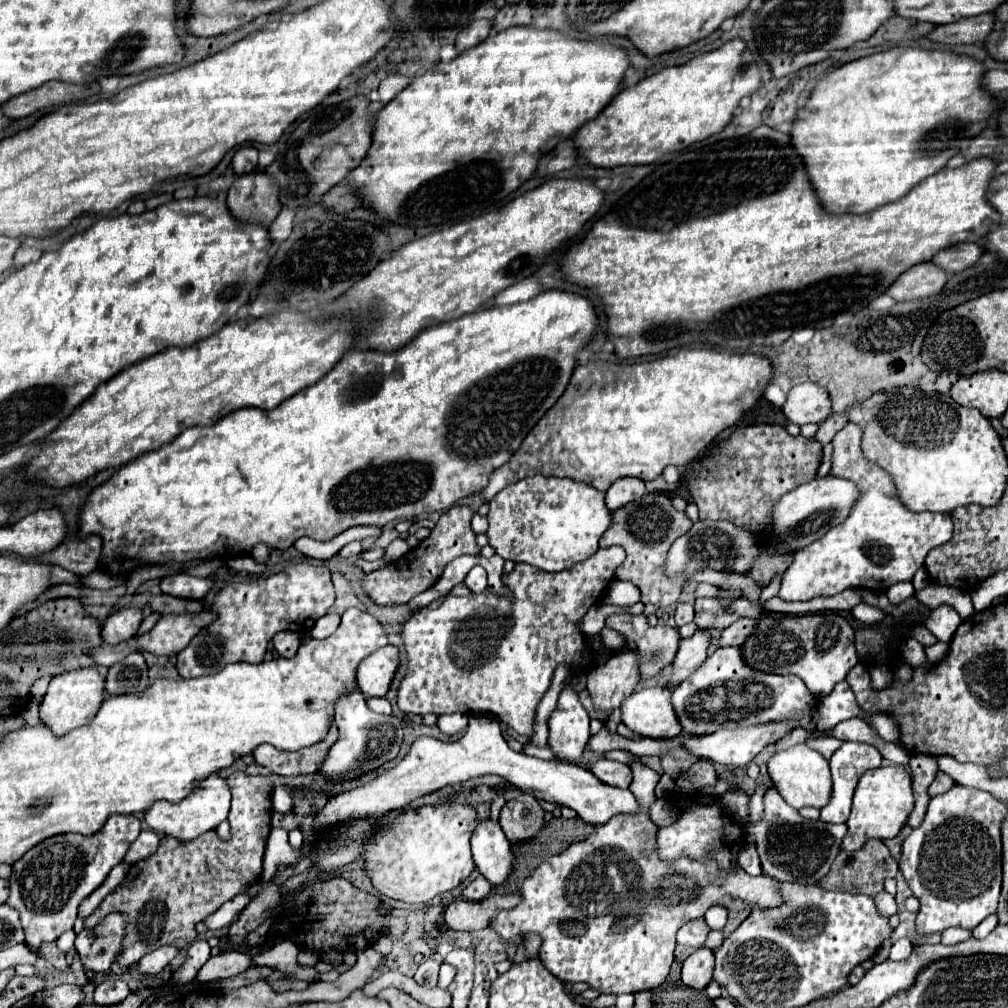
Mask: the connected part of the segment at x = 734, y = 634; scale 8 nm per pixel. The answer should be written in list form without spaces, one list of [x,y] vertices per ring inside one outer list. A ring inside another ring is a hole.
[[[738,619],[734,621],[728,629],[722,631],[722,637],[720,637],[720,647],[726,647],[726,645],[744,645],[744,641],[752,635],[752,629],[756,629],[756,621],[758,619]]]

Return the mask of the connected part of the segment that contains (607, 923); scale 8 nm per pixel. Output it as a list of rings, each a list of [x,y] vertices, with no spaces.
[[[644,811],[640,815],[618,815],[614,819],[610,819],[606,825],[598,825],[592,833],[592,837],[588,837],[586,841],[580,843],[572,843],[564,853],[550,857],[548,861],[544,861],[524,883],[522,883],[522,903],[510,911],[500,911],[498,917],[492,921],[492,929],[496,933],[500,933],[504,939],[514,939],[518,935],[526,935],[526,933],[538,933],[542,937],[542,949],[540,949],[540,959],[546,965],[546,969],[556,975],[560,981],[584,981],[588,983],[592,989],[598,989],[600,993],[638,993],[638,991],[646,991],[646,989],[656,989],[658,985],[664,983],[664,979],[670,973],[670,965],[674,961],[674,945],[676,945],[676,931],[690,919],[698,919],[704,917],[704,913],[712,907],[712,905],[722,905],[730,911],[754,911],[754,909],[770,909],[776,905],[782,905],[782,895],[780,895],[780,887],[776,885],[776,881],[772,881],[768,875],[758,875],[758,877],[750,877],[748,873],[744,873],[742,869],[736,869],[736,873],[728,873],[728,877],[720,877],[720,871],[716,869],[716,861],[688,861],[688,857],[680,857],[680,861],[660,861],[658,853],[656,853],[656,831],[658,827],[644,815]]]

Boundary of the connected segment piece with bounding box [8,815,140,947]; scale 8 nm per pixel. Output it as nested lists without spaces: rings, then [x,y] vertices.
[[[112,815],[98,833],[94,833],[90,837],[80,837],[78,833],[54,835],[50,839],[44,839],[36,847],[32,847],[28,853],[24,853],[22,859],[18,859],[12,865],[14,871],[10,877],[8,905],[18,909],[20,921],[22,921],[24,933],[26,933],[26,943],[30,947],[40,947],[44,943],[56,941],[64,931],[70,931],[74,927],[76,909],[78,909],[80,901],[102,885],[102,881],[110,873],[110,869],[124,859],[130,843],[138,837],[138,833],[140,833],[140,821],[134,815]]]

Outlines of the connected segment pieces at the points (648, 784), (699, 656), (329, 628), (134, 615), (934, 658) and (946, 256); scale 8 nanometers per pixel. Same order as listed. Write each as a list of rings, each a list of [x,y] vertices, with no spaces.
[[[632,763],[632,773],[634,773],[634,781],[630,785],[630,791],[634,793],[634,797],[638,799],[638,803],[648,809],[650,803],[656,801],[654,797],[654,787],[660,779],[660,775],[648,767],[644,767],[642,763]]]
[[[698,629],[692,637],[682,639],[680,649],[676,653],[676,659],[672,663],[670,687],[688,679],[706,661],[708,647],[710,647],[710,631],[708,629]]]
[[[328,613],[316,621],[316,625],[312,627],[310,633],[312,633],[312,637],[330,637],[338,629],[338,623],[340,622],[340,615],[337,613]]]
[[[124,607],[106,619],[102,627],[102,639],[108,645],[118,645],[122,641],[128,641],[136,635],[140,623],[142,623],[142,609]]]
[[[934,643],[934,645],[926,647],[924,651],[926,651],[926,657],[928,657],[928,663],[938,663],[948,651],[948,643]]]
[[[964,243],[964,245],[954,245],[952,249],[944,249],[944,253],[936,253],[930,263],[940,265],[946,273],[960,273],[972,263],[978,261],[982,255],[982,247],[976,243]]]

